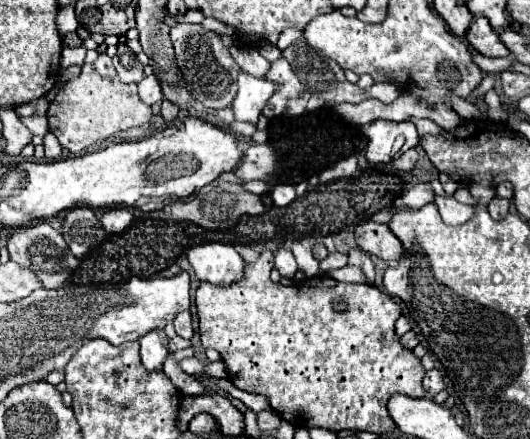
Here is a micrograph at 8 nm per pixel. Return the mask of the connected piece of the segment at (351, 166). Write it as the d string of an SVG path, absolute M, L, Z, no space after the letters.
M356 155L336 163L334 167L328 167L326 171L320 173L320 181L326 183L326 181L332 181L332 179L342 179L342 177L352 177L354 173L358 171L358 161L356 161Z

